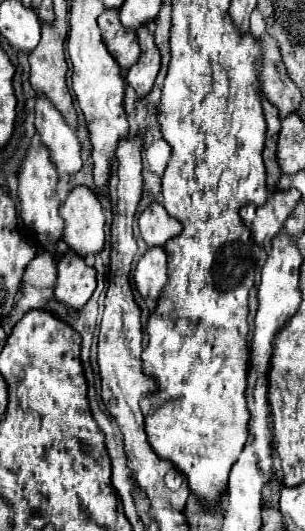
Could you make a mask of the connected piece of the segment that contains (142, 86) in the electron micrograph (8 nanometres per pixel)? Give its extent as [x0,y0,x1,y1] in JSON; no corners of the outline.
[125,28,161,98]

